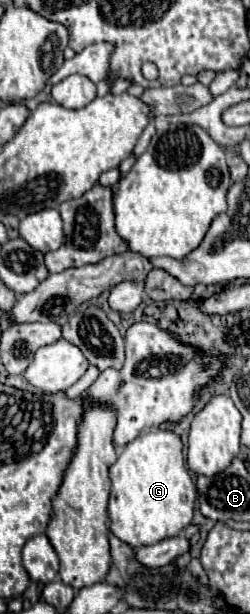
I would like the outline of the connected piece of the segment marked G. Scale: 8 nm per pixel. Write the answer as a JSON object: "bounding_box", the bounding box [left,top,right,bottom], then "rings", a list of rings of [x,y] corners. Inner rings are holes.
{"bounding_box":[109,429,197,545],"rings":[[[155,429],[123,447],[117,461],[109,467],[111,533],[127,545],[153,545],[177,537],[191,525],[197,487],[185,467],[181,437],[167,429]]]}

